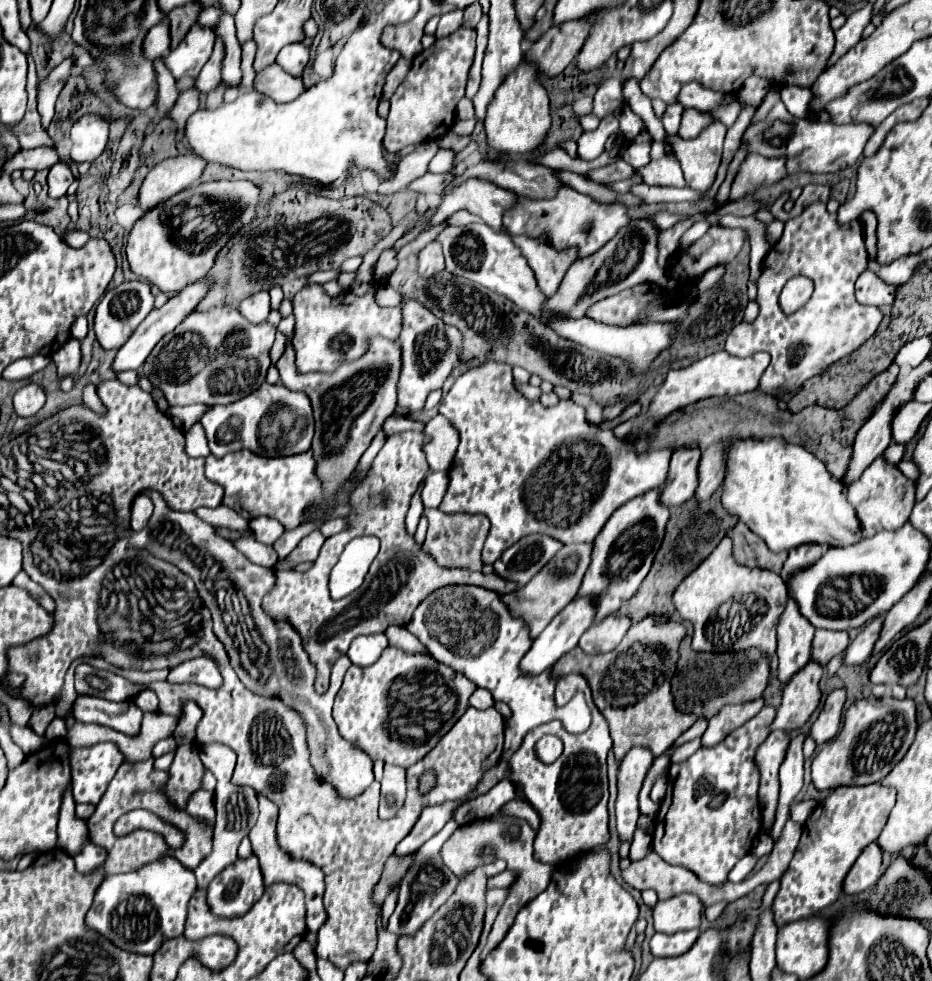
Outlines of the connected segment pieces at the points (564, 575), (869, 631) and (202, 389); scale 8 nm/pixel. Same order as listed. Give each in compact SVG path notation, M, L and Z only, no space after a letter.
M568 544L552 558L552 562L548 564L548 568L544 568L544 572L540 572L530 580L528 586L524 586L520 592L502 596L502 602L516 616L522 616L530 624L532 638L536 638L550 624L550 620L578 594L582 578L590 566L590 554L592 554L592 544Z
M874 618L872 622L868 622L864 626L864 630L848 646L844 664L848 664L848 666L862 664L872 654L872 648L874 648L874 644L876 644L876 640L880 636L880 630L882 630L882 622L884 622L884 618Z
M220 306L210 308L204 312L192 312L180 324L180 328L174 328L156 344L156 348L150 352L148 360L142 366L142 374L152 382L154 388L158 388L170 406L186 406L186 404L232 404L250 392L254 392L266 378L266 370L270 366L270 348L274 344L276 328L268 322L252 324L248 322L238 308L232 306Z

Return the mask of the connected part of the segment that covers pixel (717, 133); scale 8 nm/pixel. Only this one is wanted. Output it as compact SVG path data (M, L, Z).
M712 122L692 140L682 140L678 134L666 138L666 142L672 144L690 188L704 194L712 186L722 158L724 136L726 126L722 122Z

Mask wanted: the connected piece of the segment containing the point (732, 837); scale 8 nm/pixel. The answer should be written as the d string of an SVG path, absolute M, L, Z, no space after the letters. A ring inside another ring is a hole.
M764 706L720 744L700 748L688 760L678 764L678 774L672 782L672 802L666 814L662 814L662 810L656 814L656 832L652 836L652 850L662 860L692 870L710 886L722 886L728 882L728 872L750 852L762 826L758 806L760 774L754 756L758 746L770 736L774 718L776 708ZM660 824L664 826L662 834Z

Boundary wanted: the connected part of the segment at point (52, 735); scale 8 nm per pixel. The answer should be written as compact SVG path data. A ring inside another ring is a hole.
M54 718L54 720L50 722L50 726L48 726L44 738L50 740L50 742L54 742L54 740L62 740L62 738L66 738L66 732L68 732L66 722L64 722L62 718Z

